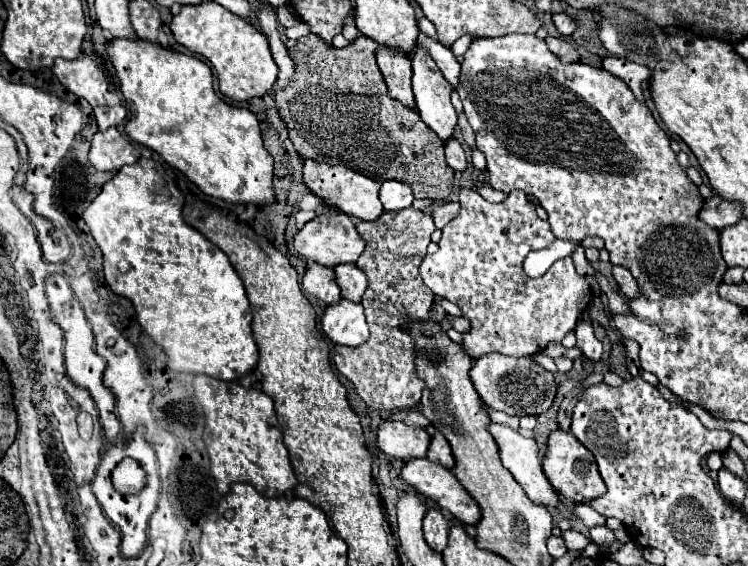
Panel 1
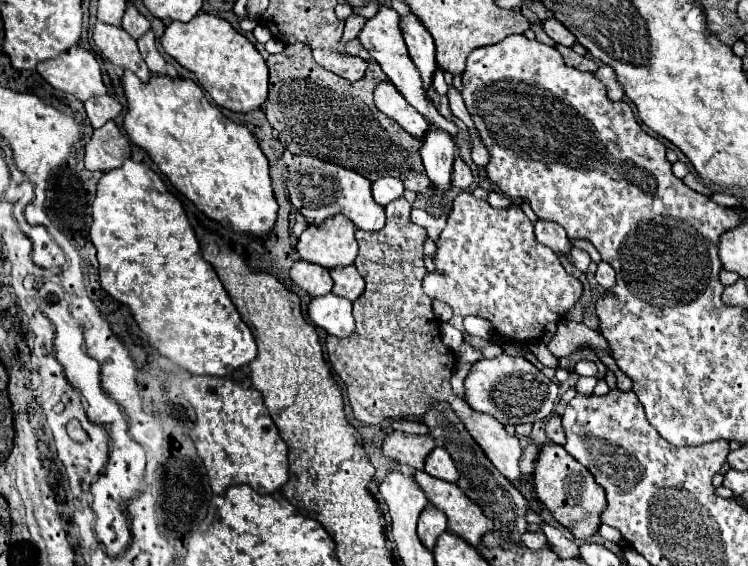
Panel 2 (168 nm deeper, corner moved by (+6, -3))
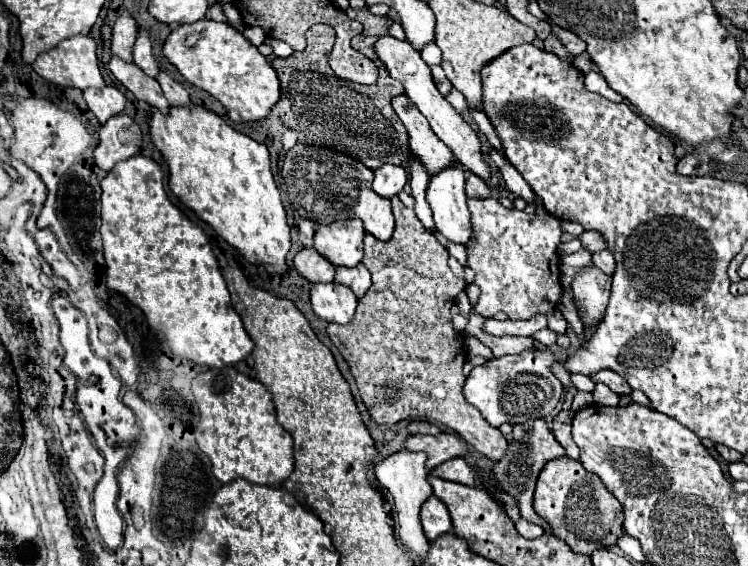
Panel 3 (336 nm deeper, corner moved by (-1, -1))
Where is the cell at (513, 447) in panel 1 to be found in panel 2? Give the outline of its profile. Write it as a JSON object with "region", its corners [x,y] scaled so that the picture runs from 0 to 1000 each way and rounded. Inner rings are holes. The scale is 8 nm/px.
{"region":[[[541,350],[525,353],[515,364],[517,375],[517,396],[507,410],[485,410],[477,406],[475,420],[480,428],[480,449],[475,459],[475,473],[488,491],[488,516],[472,534],[472,558],[475,558],[475,587],[464,597],[448,597],[437,594],[437,625],[445,654],[453,661],[453,668],[464,682],[464,700],[472,721],[472,731],[477,742],[488,749],[509,749],[512,742],[531,742],[555,735],[563,739],[571,721],[576,721],[582,710],[598,710],[622,749],[624,763],[632,770],[632,777],[643,788],[648,806],[656,813],[656,820],[683,852],[694,852],[694,809],[697,809],[697,788],[689,770],[680,770],[670,746],[656,742],[656,735],[630,724],[619,703],[614,703],[603,689],[603,657],[608,647],[608,625],[592,611],[590,590],[587,590],[587,569],[579,555],[579,527],[571,523],[563,509],[566,488],[571,484],[568,473],[568,449],[566,431],[571,424],[568,403],[557,399],[547,385],[547,357]]]}

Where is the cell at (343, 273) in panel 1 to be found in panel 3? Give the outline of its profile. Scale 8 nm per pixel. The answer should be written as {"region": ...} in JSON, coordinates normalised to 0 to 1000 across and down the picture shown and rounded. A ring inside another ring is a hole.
{"region":[[[479,466],[473,473],[449,473],[449,498],[465,505],[476,519],[476,527],[484,527],[497,502],[495,481],[487,466]]]}

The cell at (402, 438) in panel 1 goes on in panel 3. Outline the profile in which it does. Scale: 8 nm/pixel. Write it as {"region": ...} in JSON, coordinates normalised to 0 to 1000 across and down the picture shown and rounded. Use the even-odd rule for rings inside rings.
{"region":[[[551,767],[543,777],[543,795],[548,799],[570,799],[572,813],[570,813],[570,827],[578,830],[580,823],[610,809],[610,806],[620,806],[623,802],[623,781],[610,770],[610,767],[583,767],[583,770],[564,770],[564,767]]]}

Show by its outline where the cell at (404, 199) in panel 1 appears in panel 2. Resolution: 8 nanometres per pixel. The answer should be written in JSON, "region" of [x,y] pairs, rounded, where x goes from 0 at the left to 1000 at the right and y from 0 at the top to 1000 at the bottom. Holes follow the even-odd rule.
{"region":[[[515,311],[515,314],[507,314],[496,325],[496,339],[499,339],[499,350],[504,360],[509,364],[517,364],[523,353],[531,353],[539,346],[539,322],[533,314],[525,314],[525,311]]]}

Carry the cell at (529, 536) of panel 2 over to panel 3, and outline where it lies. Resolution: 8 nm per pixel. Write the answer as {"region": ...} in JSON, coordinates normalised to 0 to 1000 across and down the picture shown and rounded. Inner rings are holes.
{"region":[[[703,919],[690,922],[690,936],[693,936],[695,947],[701,947],[701,951],[719,951],[719,947],[727,943],[727,936],[725,936],[719,926],[709,926],[709,922],[703,922]]]}

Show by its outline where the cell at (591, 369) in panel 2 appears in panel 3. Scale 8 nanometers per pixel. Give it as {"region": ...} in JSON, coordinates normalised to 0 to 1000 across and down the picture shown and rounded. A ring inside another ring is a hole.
{"region":[[[802,654],[802,657],[797,657],[797,661],[791,661],[789,664],[794,675],[805,675],[805,678],[810,678],[816,689],[821,689],[824,696],[842,696],[845,693],[845,686],[840,682],[840,675],[829,664],[829,661],[824,661],[821,654]]]}

